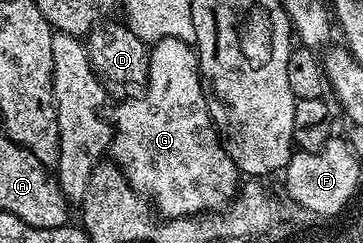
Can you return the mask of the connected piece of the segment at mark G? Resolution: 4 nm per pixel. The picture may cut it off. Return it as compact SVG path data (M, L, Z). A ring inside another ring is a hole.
M166 38L151 45L147 88L135 98L121 99L117 103L120 105L116 113L110 116L114 125L111 159L124 171L132 189L151 201L155 211L169 220L215 213L235 197L242 184L242 173L224 147L217 121L214 116L212 120L212 112L208 109L207 99L206 84L200 75L200 57L195 47L186 40Z

